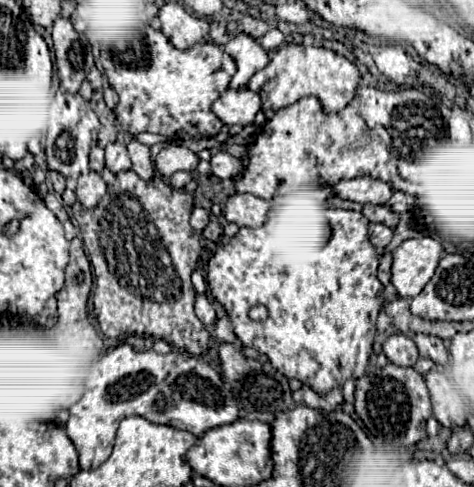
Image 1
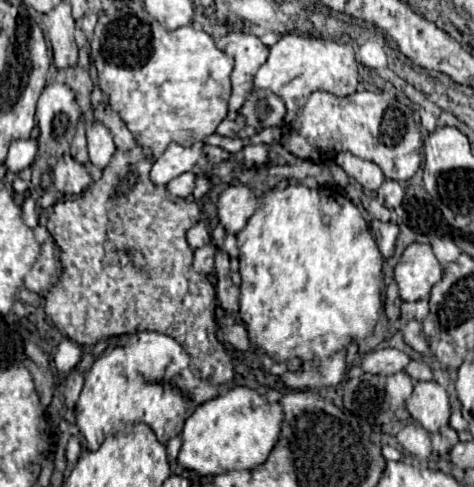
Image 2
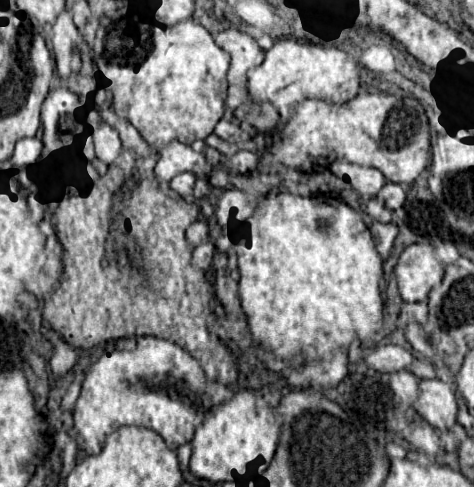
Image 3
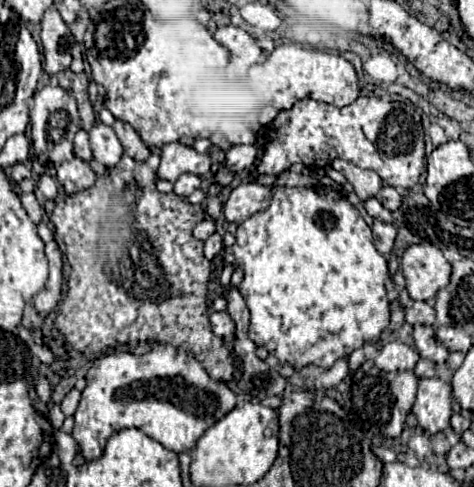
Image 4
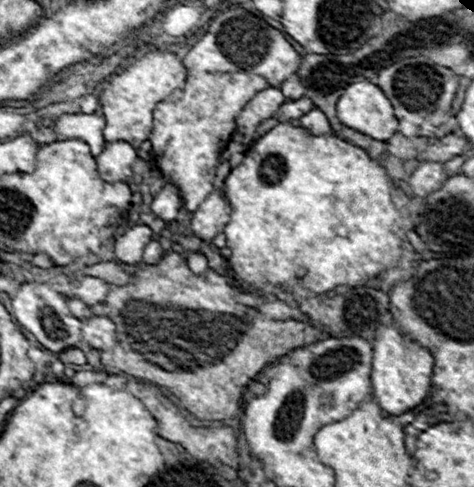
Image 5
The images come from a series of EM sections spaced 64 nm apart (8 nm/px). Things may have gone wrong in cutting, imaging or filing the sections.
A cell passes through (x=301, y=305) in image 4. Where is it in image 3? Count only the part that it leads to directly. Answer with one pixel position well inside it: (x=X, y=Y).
(x=309, y=279)

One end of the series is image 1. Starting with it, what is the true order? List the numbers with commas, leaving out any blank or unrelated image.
1, 5, 4, 3, 2

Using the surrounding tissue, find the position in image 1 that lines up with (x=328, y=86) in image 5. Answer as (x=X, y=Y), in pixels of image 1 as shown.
(x=419, y=224)

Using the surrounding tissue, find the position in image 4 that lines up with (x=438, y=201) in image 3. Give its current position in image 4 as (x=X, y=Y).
(x=434, y=207)

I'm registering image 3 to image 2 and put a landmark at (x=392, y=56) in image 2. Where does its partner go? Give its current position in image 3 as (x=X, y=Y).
(x=400, y=57)

